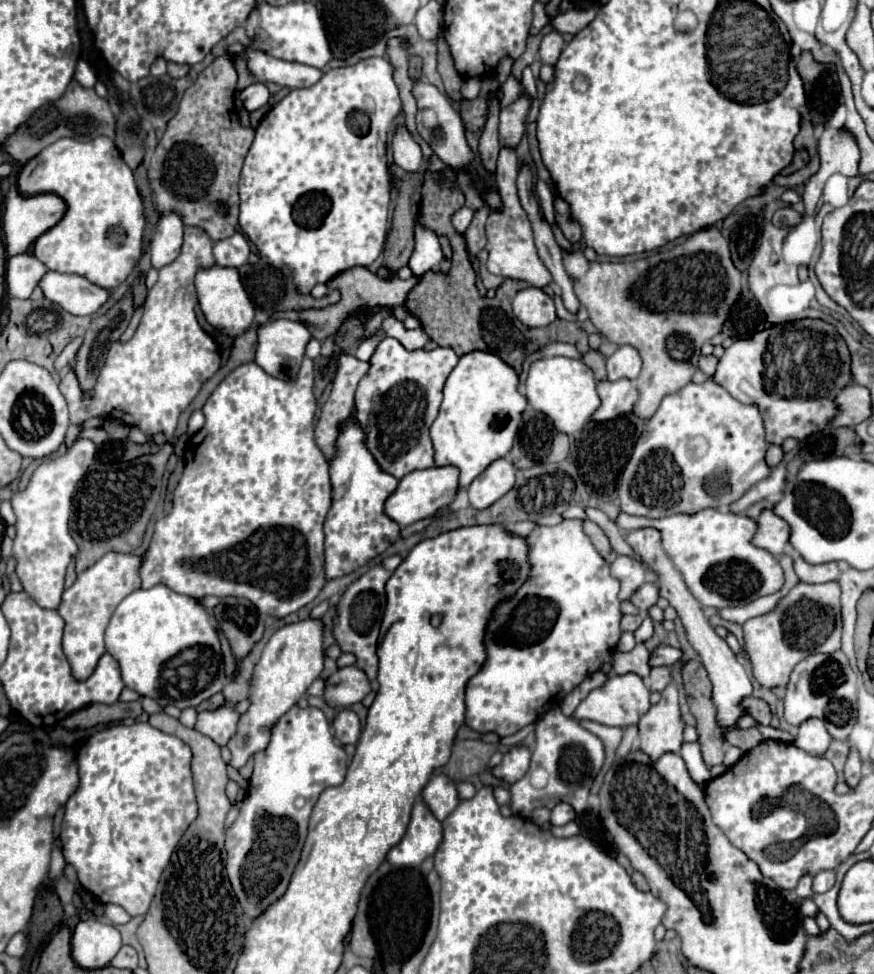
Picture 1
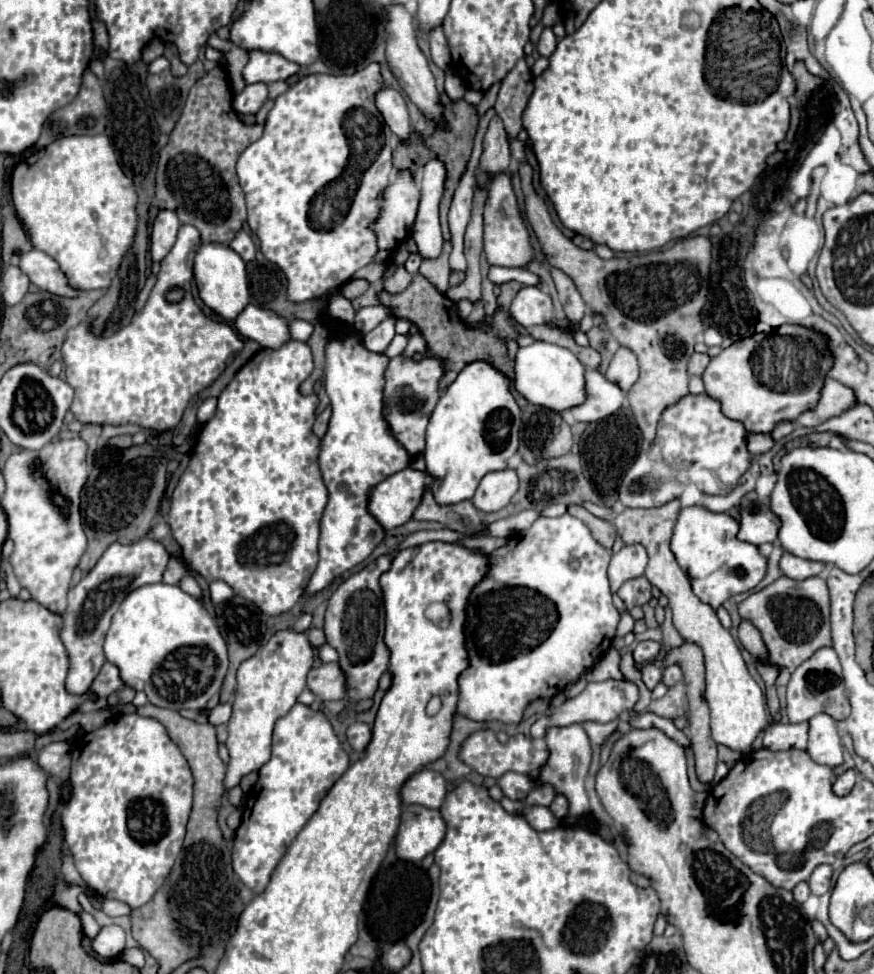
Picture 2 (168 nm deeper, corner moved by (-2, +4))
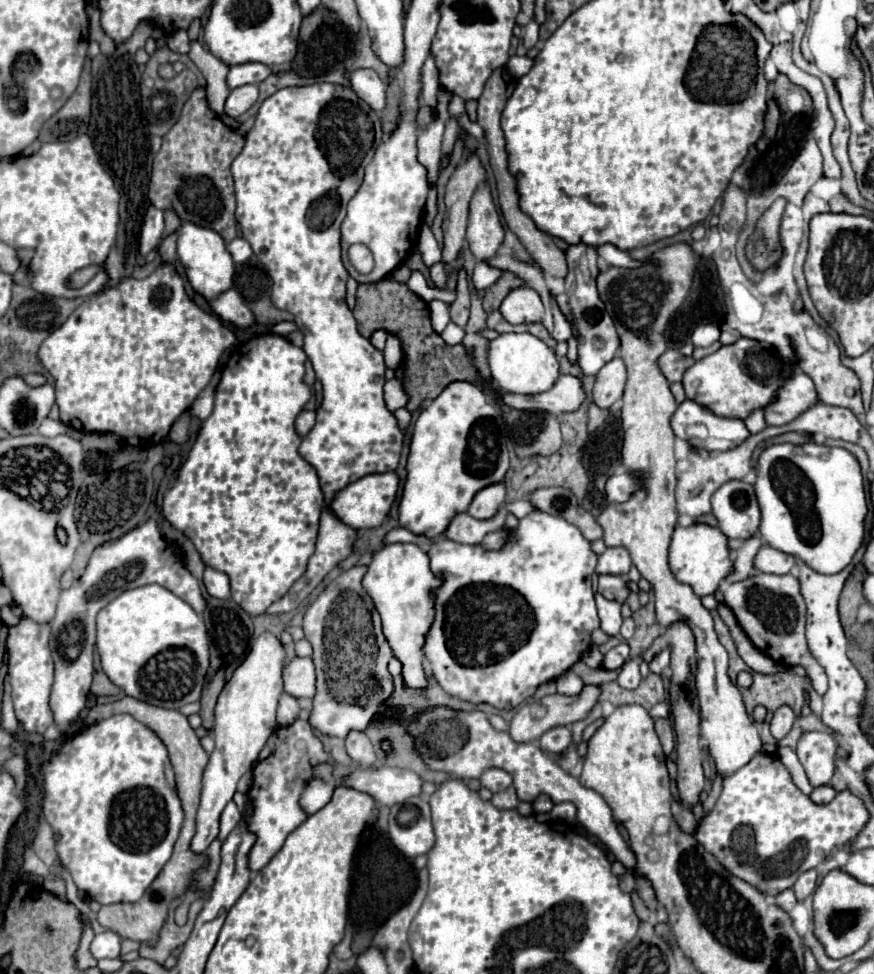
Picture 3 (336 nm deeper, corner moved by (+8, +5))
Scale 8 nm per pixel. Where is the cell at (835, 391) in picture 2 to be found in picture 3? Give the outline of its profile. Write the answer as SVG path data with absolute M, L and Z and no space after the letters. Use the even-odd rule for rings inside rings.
M796 372L778 390L776 402L764 408L766 422L770 426L790 424L814 404L818 404L818 396L816 396L816 386L812 384L812 378L806 376L804 372Z

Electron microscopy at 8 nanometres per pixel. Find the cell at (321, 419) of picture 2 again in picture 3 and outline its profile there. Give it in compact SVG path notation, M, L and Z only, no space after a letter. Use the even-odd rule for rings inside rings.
M310 410L300 412L298 418L296 418L296 432L298 432L300 436L306 436L306 434L312 430L314 422L316 422L316 412L310 412Z

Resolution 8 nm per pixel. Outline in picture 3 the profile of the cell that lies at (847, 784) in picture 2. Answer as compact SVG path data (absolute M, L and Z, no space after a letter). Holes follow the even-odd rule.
M824 784L824 786L820 786L820 788L814 788L814 792L810 794L810 798L812 798L816 804L826 804L826 802L830 802L834 796L836 796L836 790L834 790L830 784Z

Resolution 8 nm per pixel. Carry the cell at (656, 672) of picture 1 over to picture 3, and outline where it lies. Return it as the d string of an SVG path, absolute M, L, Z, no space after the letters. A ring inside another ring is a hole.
M628 660L624 666L622 666L622 672L618 674L618 684L622 688L628 688L628 690L634 690L638 688L640 684L640 662L638 660Z

